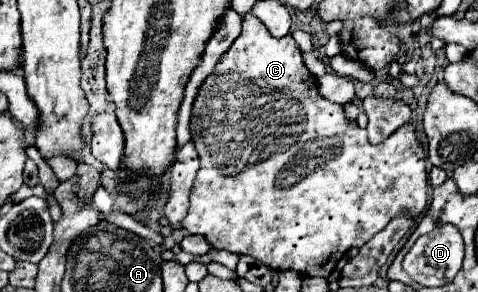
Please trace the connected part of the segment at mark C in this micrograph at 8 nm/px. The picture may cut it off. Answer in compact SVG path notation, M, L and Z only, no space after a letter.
M243 16L243 28L245 34L253 38L255 46L251 50L251 66L249 70L241 74L235 72L223 72L223 74L209 74L205 82L201 84L195 102L193 102L193 114L191 114L191 136L195 142L195 148L199 152L201 168L195 178L195 186L191 192L191 208L189 214L181 222L181 232L183 234L201 234L213 248L217 250L227 250L235 254L247 254L263 262L265 266L273 270L295 270L301 276L329 276L335 264L341 260L341 256L353 248L353 246L363 246L367 240L371 240L377 232L381 232L393 216L399 214L399 210L407 208L411 210L411 216L419 216L421 210L427 204L428 196L428 173L425 172L425 154L423 146L417 140L415 128L411 124L403 124L399 130L395 130L385 142L373 146L367 140L367 134L345 116L343 104L331 102L323 98L317 90L317 80L315 76L307 70L307 66L301 60L301 52L297 50L297 44L293 42L291 34L285 38L275 38L269 34L269 30L263 26L261 20L253 16Z

